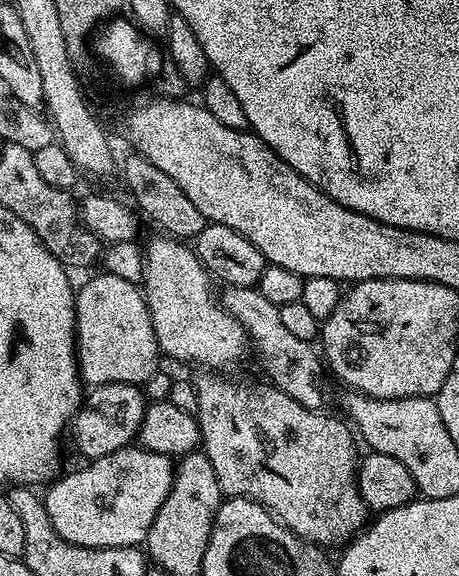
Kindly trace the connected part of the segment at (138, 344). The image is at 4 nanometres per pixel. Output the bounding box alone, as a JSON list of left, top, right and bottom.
[75,272,159,386]

